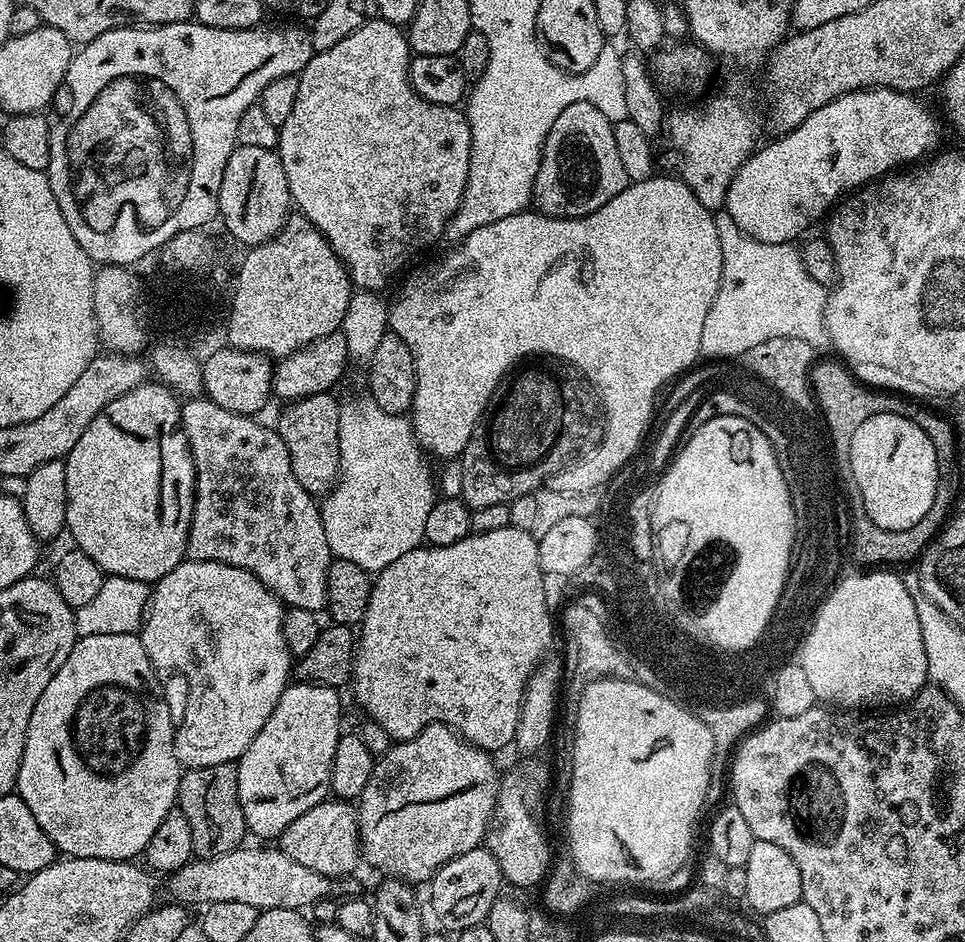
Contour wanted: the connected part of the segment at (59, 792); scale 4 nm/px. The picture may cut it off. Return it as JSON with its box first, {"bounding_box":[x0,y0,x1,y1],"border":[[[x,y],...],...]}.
{"bounding_box":[15,634,182,861],"border":[[[94,634],[81,636],[70,650],[66,662],[58,666],[58,674],[50,678],[50,686],[42,690],[42,698],[38,698],[38,706],[34,706],[34,714],[30,714],[30,726],[26,730],[26,746],[22,750],[22,762],[18,766],[15,795],[30,806],[30,814],[38,821],[38,826],[50,838],[57,853],[71,858],[102,858],[103,860],[131,861],[143,853],[145,846],[154,838],[154,830],[162,823],[162,818],[170,814],[178,804],[176,795],[182,775],[182,765],[176,756],[176,728],[172,708],[160,689],[160,680],[156,677],[157,669],[150,662],[139,635],[136,634]]]}

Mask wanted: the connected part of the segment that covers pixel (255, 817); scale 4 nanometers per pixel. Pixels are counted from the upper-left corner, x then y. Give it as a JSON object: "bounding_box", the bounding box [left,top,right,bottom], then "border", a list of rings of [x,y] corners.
{"bounding_box":[236,683,342,841],"border":[[[289,683],[274,714],[266,718],[266,726],[241,754],[236,773],[244,827],[251,835],[261,836],[261,841],[280,837],[294,818],[329,799],[334,750],[338,750],[342,735],[340,695],[325,684]]]}

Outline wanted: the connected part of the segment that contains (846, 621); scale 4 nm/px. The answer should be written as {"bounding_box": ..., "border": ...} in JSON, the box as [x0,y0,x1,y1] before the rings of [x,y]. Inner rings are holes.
{"bounding_box":[801,571,929,710],"border":[[[895,571],[865,572],[868,572],[865,576],[845,575],[832,589],[826,598],[822,618],[816,620],[816,629],[801,652],[817,701],[844,710],[884,710],[889,706],[903,706],[929,683],[926,646],[922,642],[922,626],[918,622],[914,598],[906,590],[903,579],[892,573]]]}

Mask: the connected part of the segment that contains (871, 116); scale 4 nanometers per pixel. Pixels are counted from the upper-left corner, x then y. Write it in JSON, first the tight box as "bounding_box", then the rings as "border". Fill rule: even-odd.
{"bounding_box":[723,88,940,244],"border":[[[865,88],[859,92],[847,92],[845,96],[814,110],[806,122],[790,132],[777,135],[777,140],[768,145],[757,147],[738,174],[734,174],[734,182],[730,182],[726,192],[723,211],[728,212],[736,225],[758,242],[791,244],[799,241],[805,235],[803,232],[815,220],[823,221],[841,198],[873,180],[895,173],[901,166],[915,165],[933,151],[931,148],[940,140],[940,120],[920,98],[916,94],[898,92],[895,88]]]}

